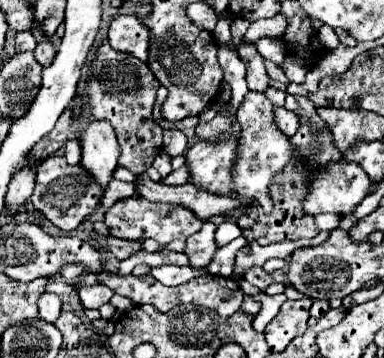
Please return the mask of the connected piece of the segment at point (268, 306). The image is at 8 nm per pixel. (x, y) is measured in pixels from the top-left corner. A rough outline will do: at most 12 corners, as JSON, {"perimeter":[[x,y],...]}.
{"perimeter":[[244,278],[239,287],[244,294],[263,304],[255,316],[257,332],[277,316],[285,294],[269,296]]}

